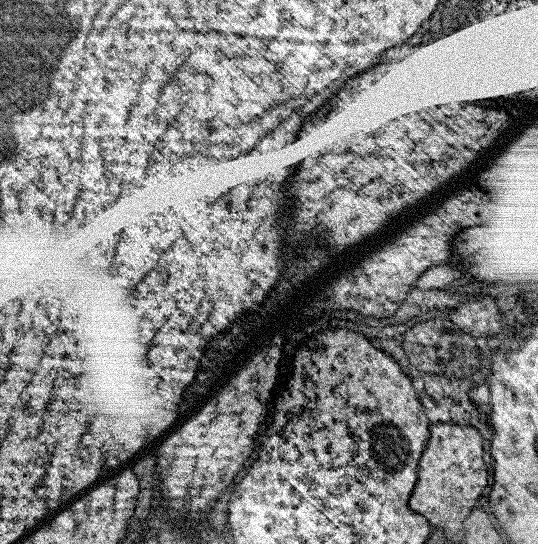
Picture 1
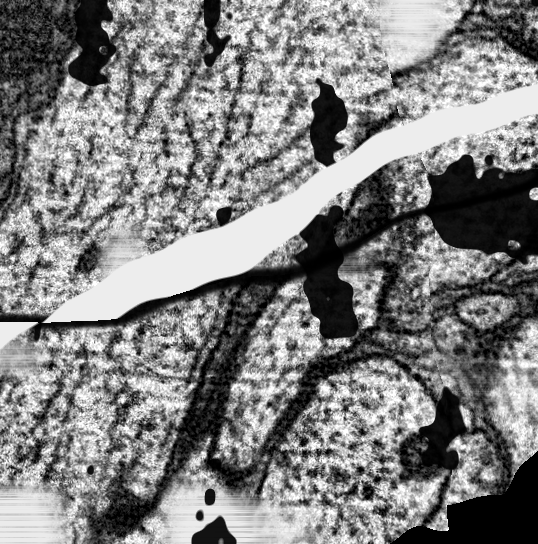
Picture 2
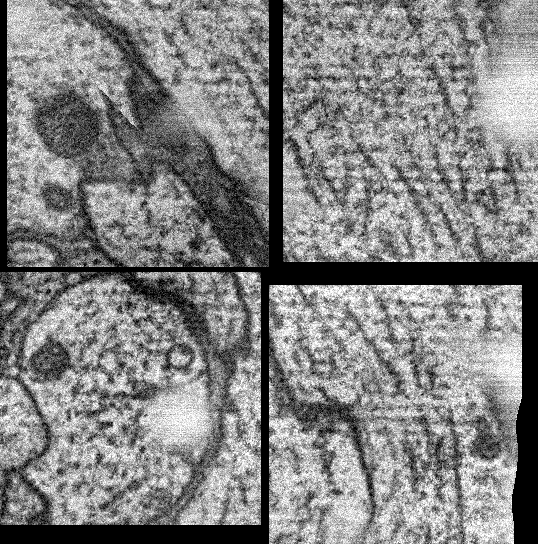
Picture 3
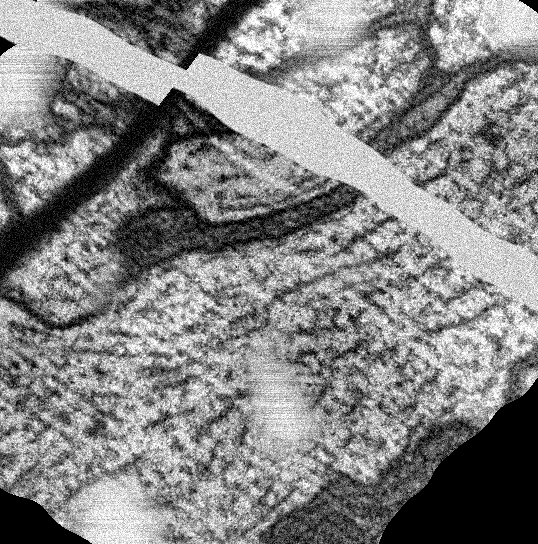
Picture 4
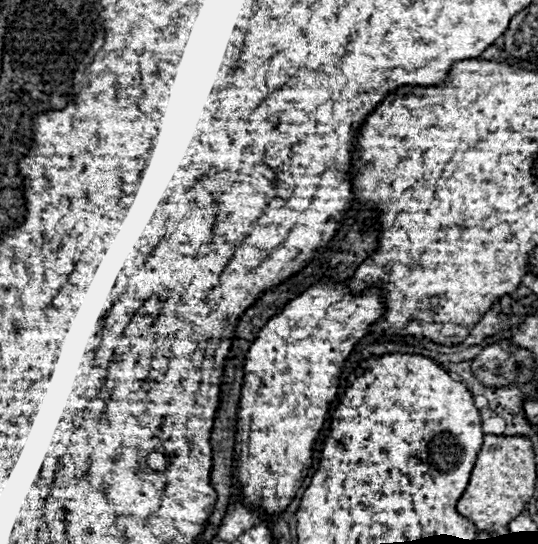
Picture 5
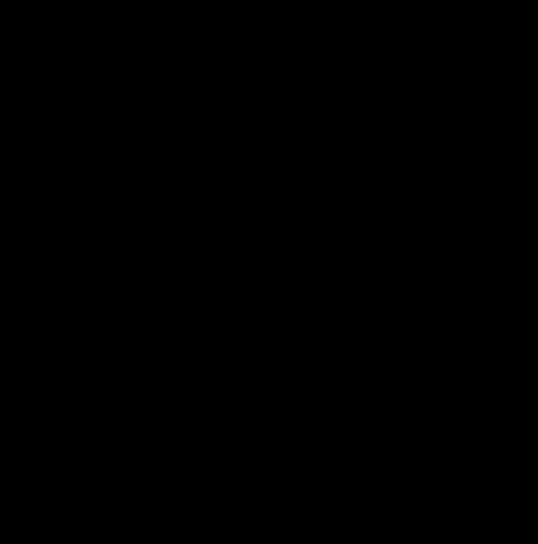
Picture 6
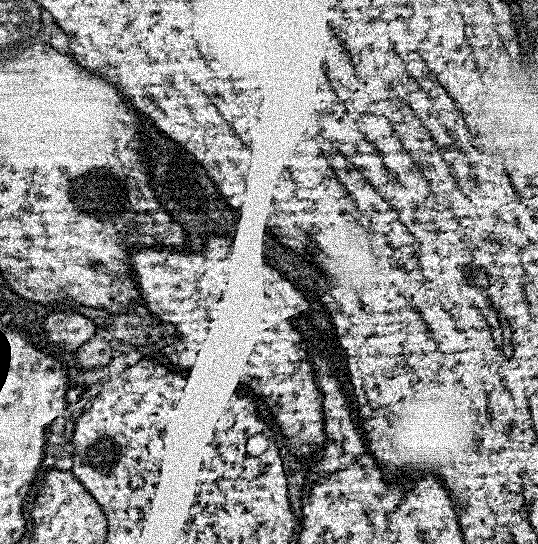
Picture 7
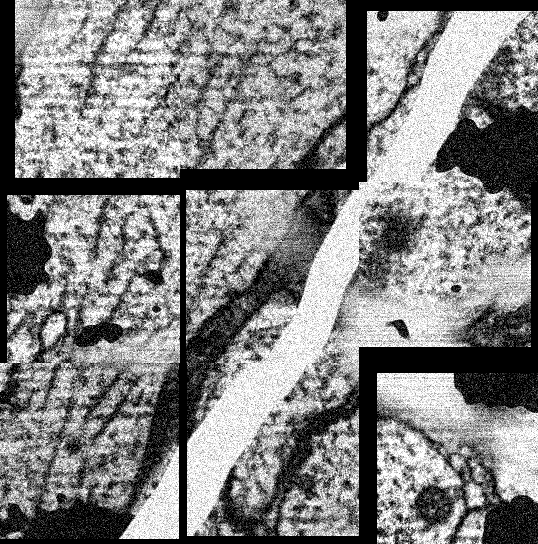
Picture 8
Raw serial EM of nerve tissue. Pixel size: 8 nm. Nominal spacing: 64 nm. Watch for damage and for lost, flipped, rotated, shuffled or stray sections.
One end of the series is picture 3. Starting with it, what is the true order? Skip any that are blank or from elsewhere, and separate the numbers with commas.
3, 7, 8, 2, 4, 5, 1

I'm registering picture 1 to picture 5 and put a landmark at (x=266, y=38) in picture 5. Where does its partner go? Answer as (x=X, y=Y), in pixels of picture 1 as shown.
(x=205, y=21)

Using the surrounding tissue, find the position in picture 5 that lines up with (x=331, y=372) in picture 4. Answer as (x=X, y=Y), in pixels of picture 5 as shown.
(x=125, y=189)

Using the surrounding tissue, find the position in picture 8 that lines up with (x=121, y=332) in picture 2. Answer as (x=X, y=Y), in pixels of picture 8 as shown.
(x=78, y=386)

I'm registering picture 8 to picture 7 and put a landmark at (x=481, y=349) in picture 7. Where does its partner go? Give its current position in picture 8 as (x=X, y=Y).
(x=38, y=386)

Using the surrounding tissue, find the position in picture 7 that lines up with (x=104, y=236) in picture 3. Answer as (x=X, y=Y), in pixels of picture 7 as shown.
(x=147, y=298)

